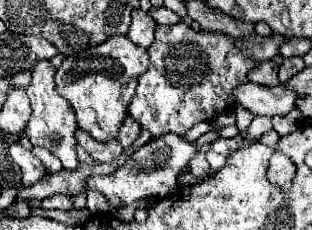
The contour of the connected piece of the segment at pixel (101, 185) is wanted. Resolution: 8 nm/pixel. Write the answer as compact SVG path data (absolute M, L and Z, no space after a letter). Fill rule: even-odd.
M180 135L156 137L148 145L140 147L114 175L88 177L88 187L100 191L108 199L110 207L132 205L148 195L168 197L168 195L172 195L172 191L178 189L178 181L176 181L178 171L182 167L186 167L192 157L194 157L194 145L184 141L184 137L180 137Z

